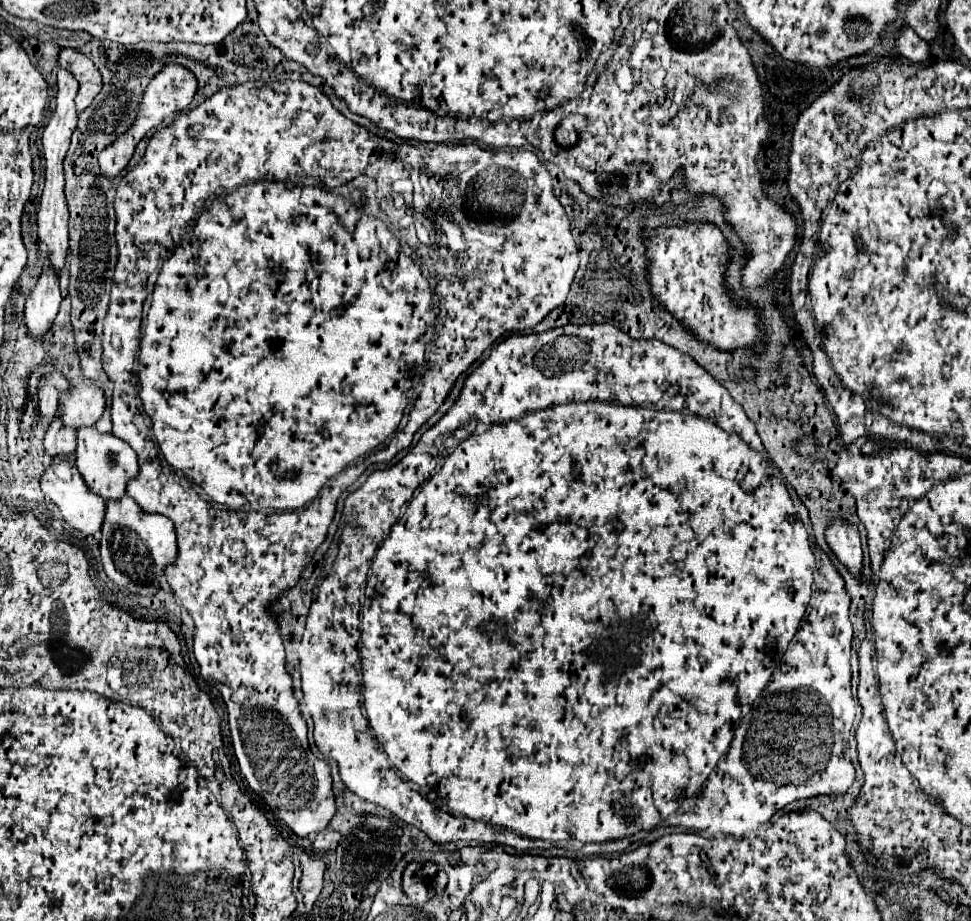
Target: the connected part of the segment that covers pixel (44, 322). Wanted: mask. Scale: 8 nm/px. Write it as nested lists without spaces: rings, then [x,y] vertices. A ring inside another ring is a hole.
[[[47,267],[25,303],[25,325],[31,337],[43,339],[49,333],[57,317],[59,303],[61,293],[57,273],[51,267]]]

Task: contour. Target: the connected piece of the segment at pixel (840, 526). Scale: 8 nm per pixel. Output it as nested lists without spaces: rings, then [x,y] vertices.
[[[833,521],[827,529],[827,543],[837,555],[837,559],[849,569],[849,573],[857,579],[861,579],[863,571],[863,553],[859,543],[859,531],[855,525]]]

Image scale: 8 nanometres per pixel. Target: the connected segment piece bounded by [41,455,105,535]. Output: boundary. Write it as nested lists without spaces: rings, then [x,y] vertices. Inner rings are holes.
[[[57,457],[51,467],[43,473],[41,477],[41,489],[45,493],[45,497],[49,501],[53,501],[59,511],[61,511],[61,517],[75,529],[75,531],[81,531],[85,535],[97,535],[101,525],[103,525],[103,517],[105,517],[105,501],[91,493],[81,477],[81,473],[77,471],[75,467],[75,457]]]

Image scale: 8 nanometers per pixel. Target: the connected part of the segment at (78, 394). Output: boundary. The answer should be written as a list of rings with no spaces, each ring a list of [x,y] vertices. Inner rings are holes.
[[[97,385],[71,387],[59,397],[59,417],[71,429],[95,425],[105,411],[105,393]]]

